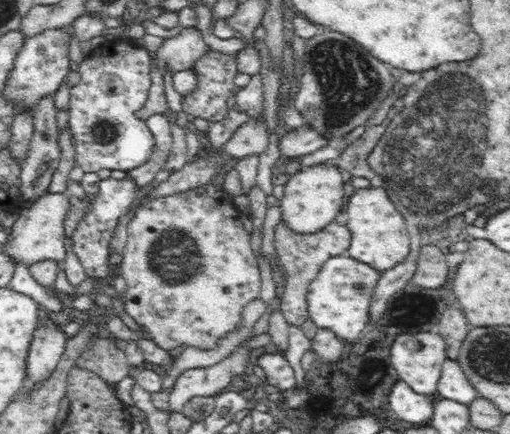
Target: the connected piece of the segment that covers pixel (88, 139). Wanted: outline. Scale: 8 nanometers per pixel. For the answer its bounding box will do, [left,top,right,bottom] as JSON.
[67,38,155,172]

